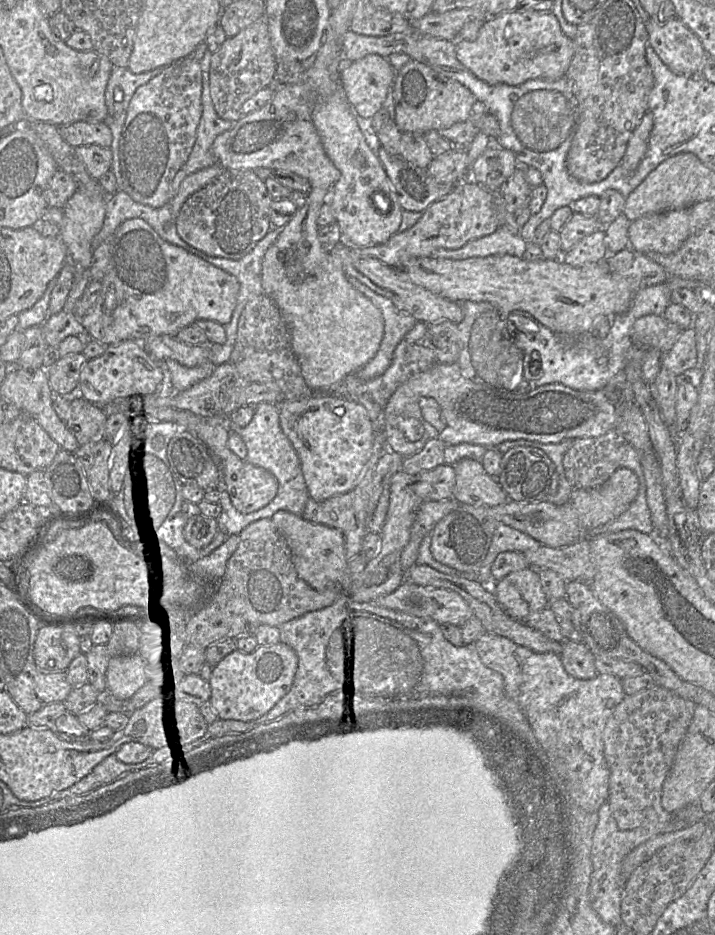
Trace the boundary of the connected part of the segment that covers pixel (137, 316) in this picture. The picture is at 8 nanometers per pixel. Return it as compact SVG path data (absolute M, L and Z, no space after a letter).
M141 218L124 221L110 236L109 244L109 260L101 279L100 295L80 320L87 339L111 345L124 340L142 341L154 335L176 335L183 328L204 319L217 321L224 326L231 321L240 289L235 276L164 240Z

